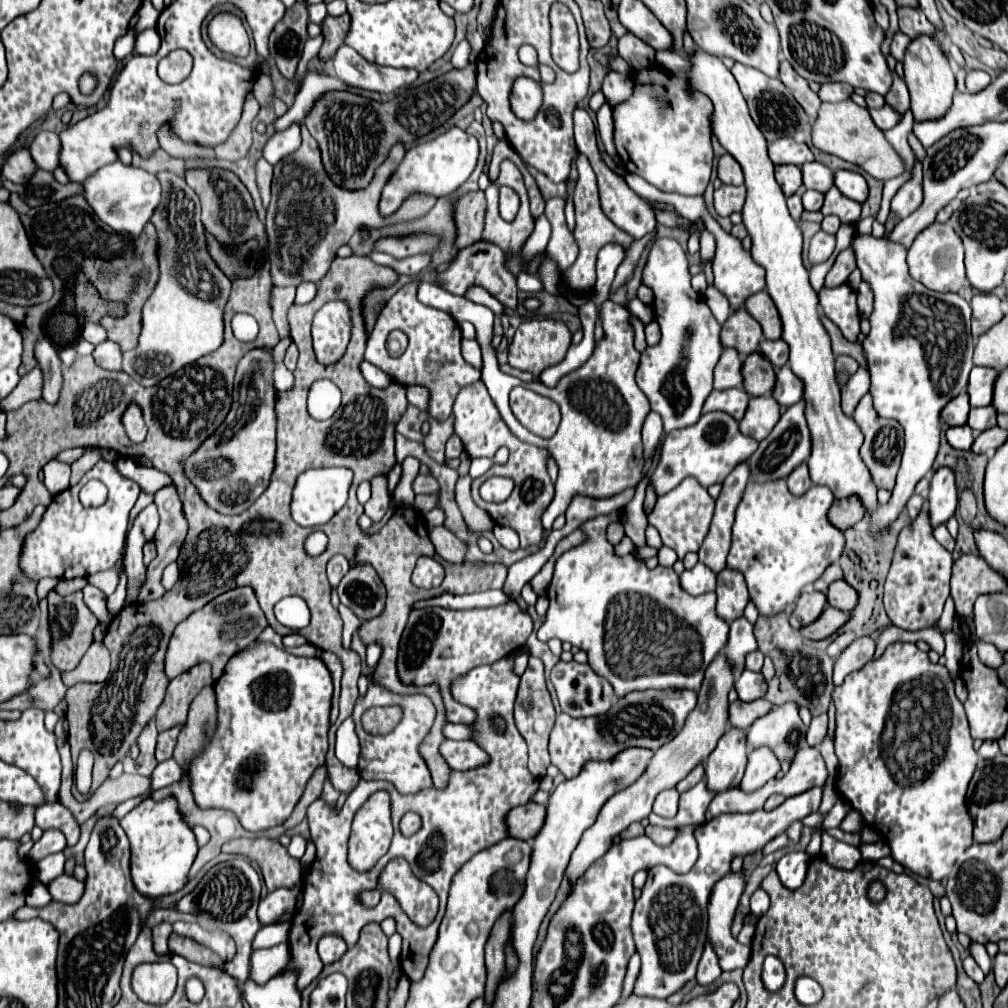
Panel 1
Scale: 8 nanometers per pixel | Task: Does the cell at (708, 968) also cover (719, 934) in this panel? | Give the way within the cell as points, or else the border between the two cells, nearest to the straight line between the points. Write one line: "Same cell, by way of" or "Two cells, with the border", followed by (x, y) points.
Two cells, with the border (708, 940), (712, 943), (714, 952), (718, 957), (718, 962), (721, 965), (721, 969), (723, 970), (723, 972)

